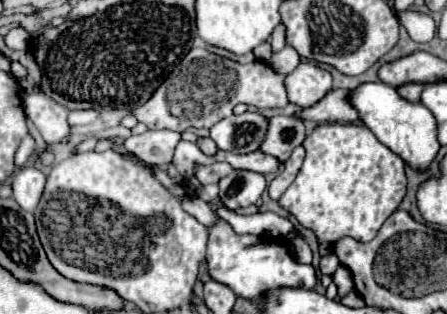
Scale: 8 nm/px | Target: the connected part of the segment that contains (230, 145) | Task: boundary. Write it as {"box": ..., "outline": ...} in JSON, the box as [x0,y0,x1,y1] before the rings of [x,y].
{"box":[209,113,267,153],"outline":[[[243,113],[221,119],[211,127],[209,137],[217,143],[219,149],[231,153],[251,153],[257,151],[265,135],[267,119],[259,113]]]}

